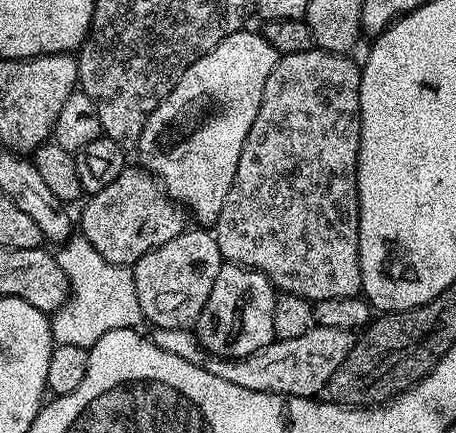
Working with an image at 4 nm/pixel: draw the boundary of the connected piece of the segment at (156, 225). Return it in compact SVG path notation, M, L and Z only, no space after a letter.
M139 165L125 166L123 173L111 185L106 185L106 189L102 189L98 193L88 195L86 201L88 204L81 209L80 215L78 211L79 234L90 241L90 245L108 243L108 247L120 247L120 251L124 251L124 255L120 255L118 267L128 267L137 263L147 251L158 245L166 245L166 241L178 237L186 229L185 208L178 205L176 200L164 190L160 180L152 172L144 170Z

